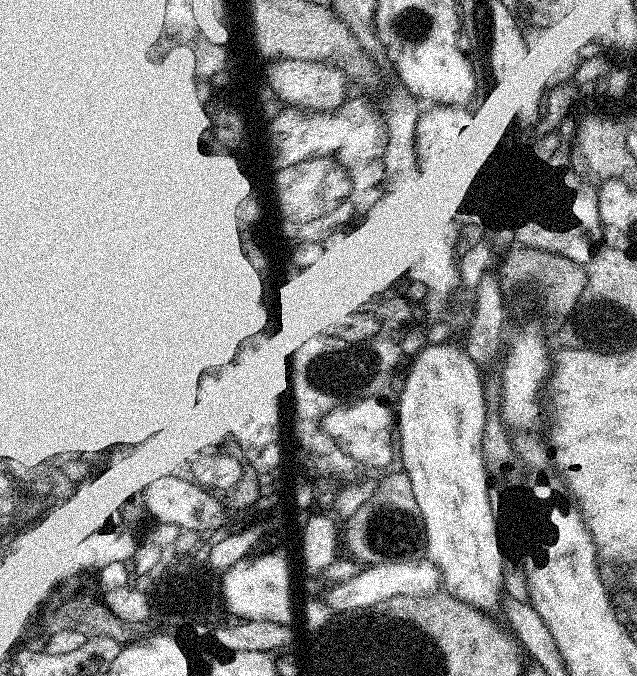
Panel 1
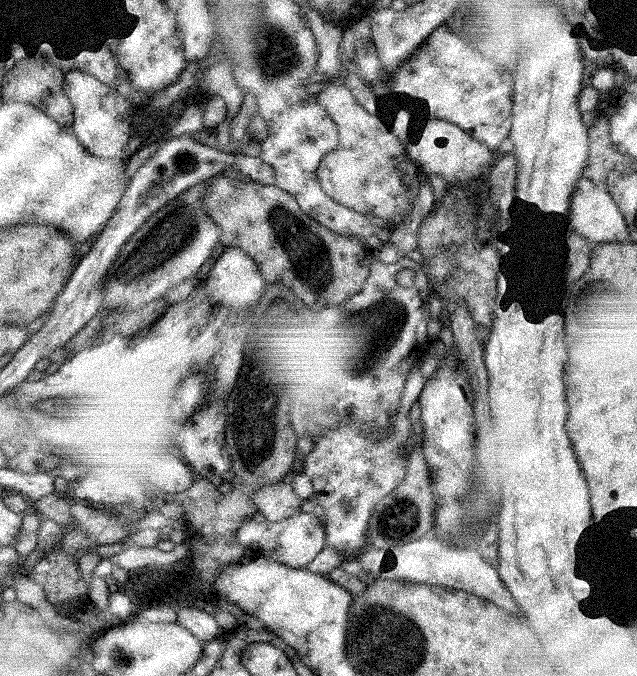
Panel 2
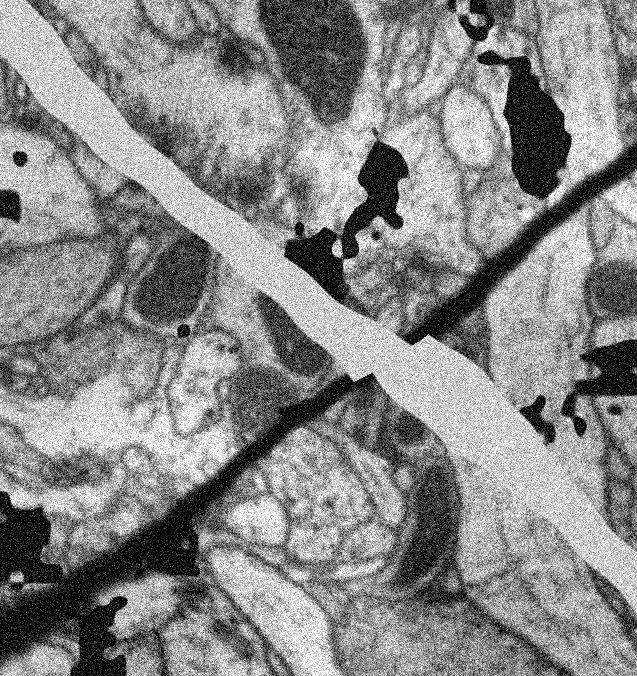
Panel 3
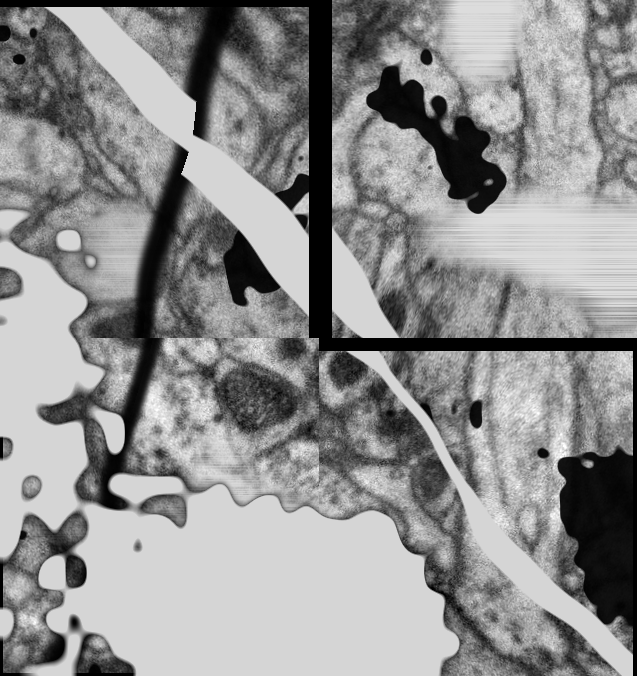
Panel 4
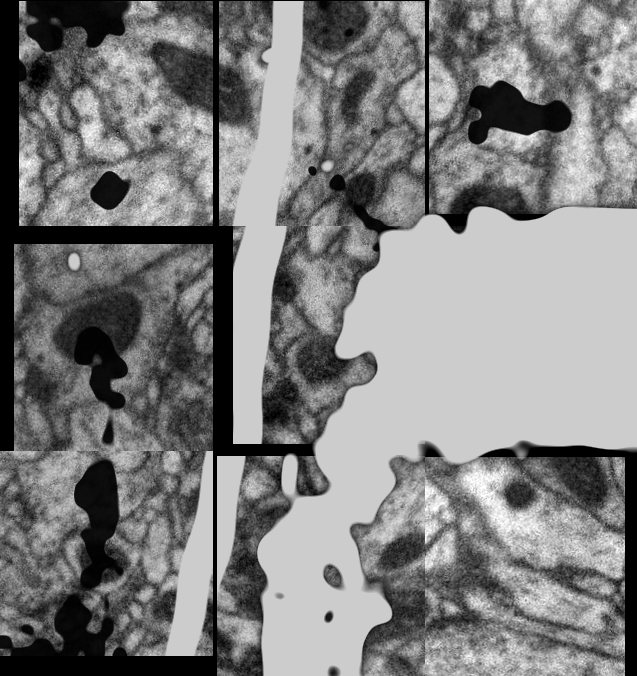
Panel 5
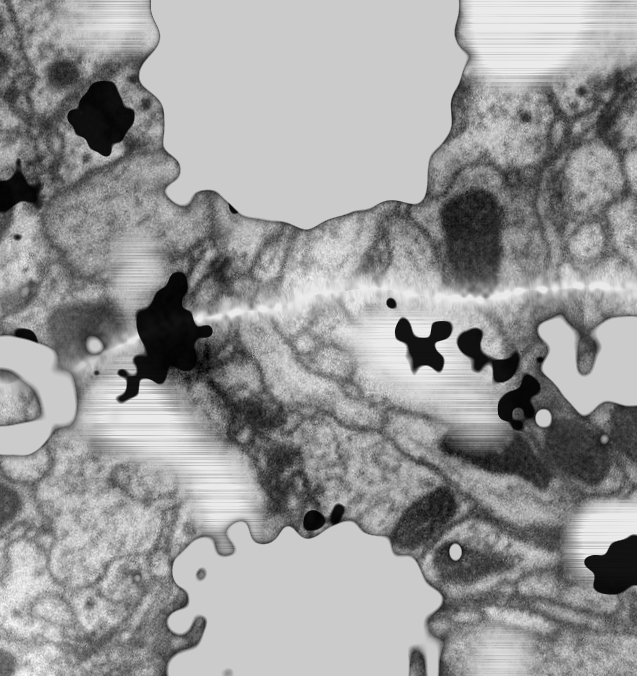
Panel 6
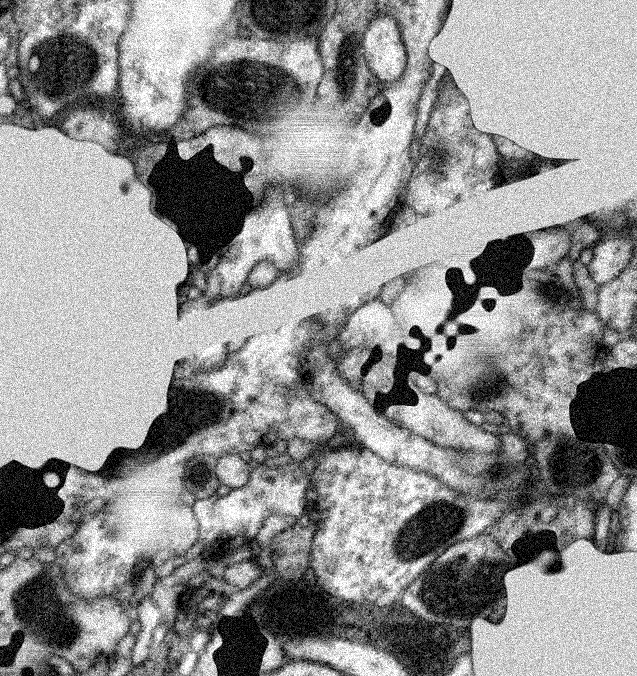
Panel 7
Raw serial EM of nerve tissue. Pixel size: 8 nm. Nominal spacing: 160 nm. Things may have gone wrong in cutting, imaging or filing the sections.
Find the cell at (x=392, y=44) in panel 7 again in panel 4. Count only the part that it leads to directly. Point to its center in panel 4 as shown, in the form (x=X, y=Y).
(x=432, y=89)

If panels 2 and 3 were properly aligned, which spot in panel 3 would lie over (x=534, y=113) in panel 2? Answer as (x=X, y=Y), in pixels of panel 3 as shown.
(x=569, y=118)

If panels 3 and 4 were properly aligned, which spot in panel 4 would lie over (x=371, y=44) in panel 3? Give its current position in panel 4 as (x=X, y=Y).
(x=285, y=39)

